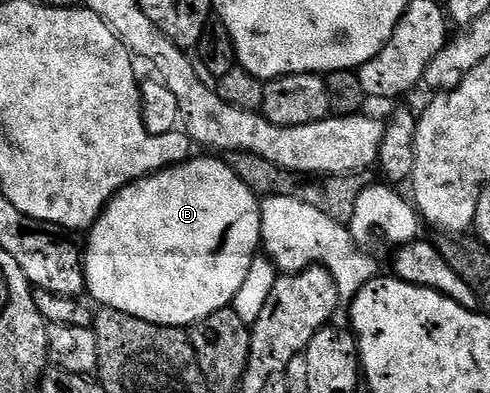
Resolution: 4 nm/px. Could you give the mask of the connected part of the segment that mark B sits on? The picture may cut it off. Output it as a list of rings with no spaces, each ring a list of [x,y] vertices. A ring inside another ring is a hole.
[[[192,157],[187,160],[186,163],[178,163],[175,167],[166,167],[163,171],[156,171],[154,175],[147,175],[143,179],[137,180],[135,183],[129,184],[127,187],[123,187],[114,197],[107,202],[107,208],[99,215],[99,220],[93,224],[89,229],[89,234],[85,239],[85,254],[83,257],[83,273],[86,279],[86,294],[91,294],[96,299],[96,304],[99,307],[108,307],[109,309],[117,309],[121,313],[129,313],[133,317],[141,317],[141,321],[149,321],[150,323],[156,323],[157,325],[165,325],[166,327],[178,327],[180,329],[190,328],[192,323],[201,321],[205,317],[209,317],[213,313],[217,313],[221,309],[231,307],[235,301],[235,294],[237,289],[241,289],[241,285],[245,285],[245,277],[249,277],[249,273],[256,266],[255,254],[261,251],[261,237],[262,237],[262,221],[260,213],[260,200],[249,189],[249,185],[245,185],[245,181],[241,181],[241,177],[237,177],[237,173],[233,173],[233,169],[228,165],[226,161],[219,157],[211,157],[215,159],[198,159],[198,157]]]

